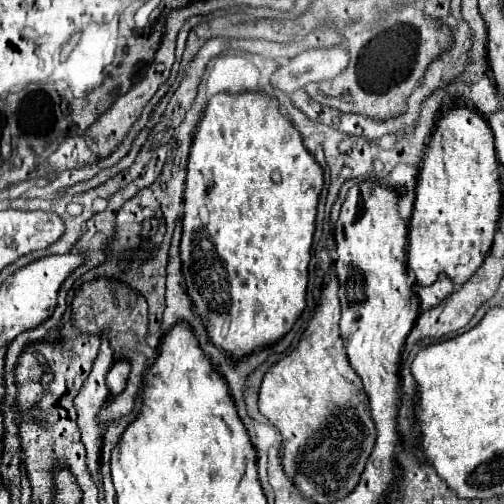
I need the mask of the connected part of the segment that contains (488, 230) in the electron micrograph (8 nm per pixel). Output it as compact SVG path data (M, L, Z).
M459 102L439 114L425 146L415 194L407 234L407 268L421 286L433 284L439 274L449 276L457 286L467 282L493 244L501 206L493 134L481 112Z

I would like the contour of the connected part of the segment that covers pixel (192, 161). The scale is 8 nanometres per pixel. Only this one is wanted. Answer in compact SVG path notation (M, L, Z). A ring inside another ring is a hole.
M249 90L249 92L239 92L239 94L221 92L221 94L215 94L207 102L207 108L197 126L193 144L189 148L189 160L187 160L187 180L185 180L185 196L183 196L185 214L183 214L181 260L183 260L183 276L187 284L187 294L193 300L197 314L205 320L211 342L217 348L225 350L229 356L241 358L245 354L251 354L257 348L277 342L291 330L291 326L303 312L305 290L307 290L307 266L311 260L311 240L313 240L313 230L315 230L315 214L317 214L317 202L319 202L321 188L323 188L323 170L315 162L313 154L303 146L303 138L299 130L281 114L277 98L261 90ZM273 172L281 174L279 182L273 180Z

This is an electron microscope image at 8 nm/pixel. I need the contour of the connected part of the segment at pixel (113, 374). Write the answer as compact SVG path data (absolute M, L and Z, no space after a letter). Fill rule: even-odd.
M119 360L111 366L109 374L105 376L105 382L107 382L107 388L109 388L111 396L121 394L121 390L127 384L127 374L129 374L129 364L125 360Z

